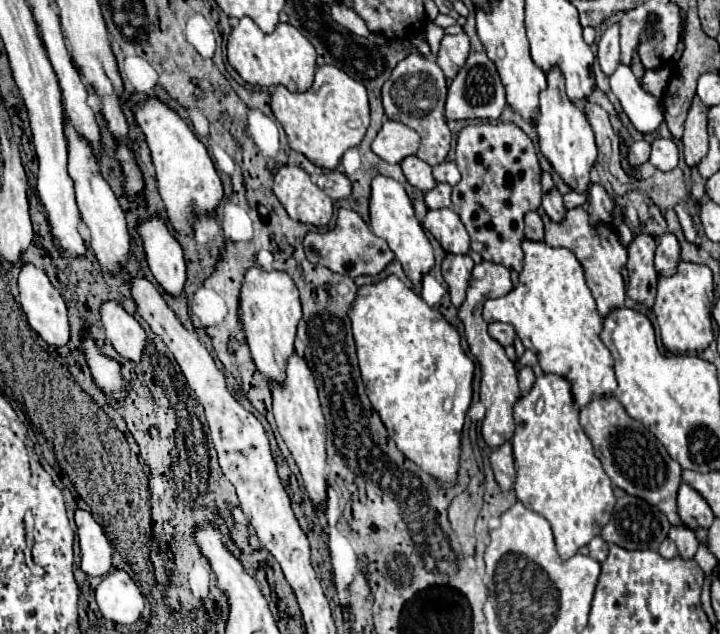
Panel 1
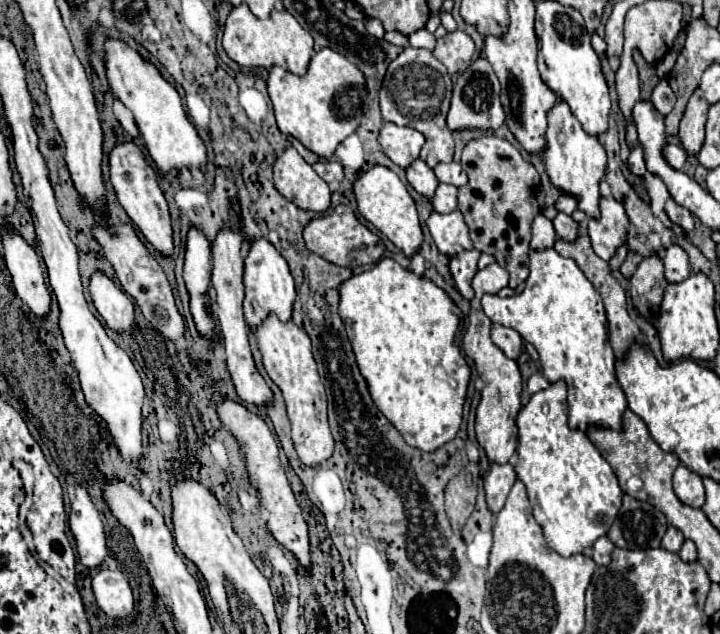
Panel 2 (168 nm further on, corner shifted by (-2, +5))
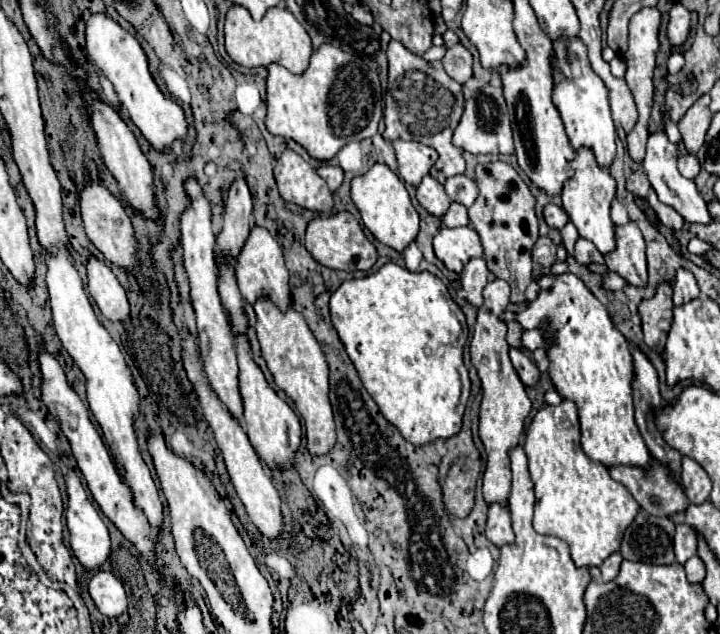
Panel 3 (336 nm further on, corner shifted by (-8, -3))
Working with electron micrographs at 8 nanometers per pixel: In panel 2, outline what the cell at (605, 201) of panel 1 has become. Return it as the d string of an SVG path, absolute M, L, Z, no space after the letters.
M601 199L599 201L601 215L589 219L589 237L593 243L593 251L609 261L615 255L615 249L627 237L627 215L623 205L617 199Z

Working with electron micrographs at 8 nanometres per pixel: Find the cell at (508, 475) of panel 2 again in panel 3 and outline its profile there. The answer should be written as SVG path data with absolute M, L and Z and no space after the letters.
M489 505L489 519L487 519L485 535L495 547L503 547L503 545L513 543L513 529L511 529L507 507Z

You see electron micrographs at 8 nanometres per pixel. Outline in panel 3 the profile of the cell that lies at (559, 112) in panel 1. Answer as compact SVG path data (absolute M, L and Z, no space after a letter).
M581 149L581 153L575 153L573 169L575 175L565 183L565 189L561 193L563 209L569 215L569 221L577 227L579 235L591 241L605 255L617 247L615 225L609 215L609 205L615 197L615 179L611 177L609 169L601 169L597 161L593 161L593 153L589 153L589 149Z

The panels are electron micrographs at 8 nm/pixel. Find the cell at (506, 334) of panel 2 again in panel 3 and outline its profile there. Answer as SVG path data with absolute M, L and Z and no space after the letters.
M511 349L511 363L525 387L533 387L539 383L539 369L523 351Z

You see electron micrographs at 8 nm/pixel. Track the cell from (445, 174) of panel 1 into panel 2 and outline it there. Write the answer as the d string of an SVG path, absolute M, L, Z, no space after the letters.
M451 161L451 163L439 163L433 171L435 171L435 175L437 175L437 179L441 183L451 183L455 187L463 187L467 183L467 173L455 161Z

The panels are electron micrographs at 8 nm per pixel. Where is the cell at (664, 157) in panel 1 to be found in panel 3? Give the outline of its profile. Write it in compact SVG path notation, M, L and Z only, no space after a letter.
M681 155L679 157L679 173L683 175L683 177L687 177L687 179L693 179L693 177L697 177L697 173L699 173L699 161L697 161L697 157L695 155Z

